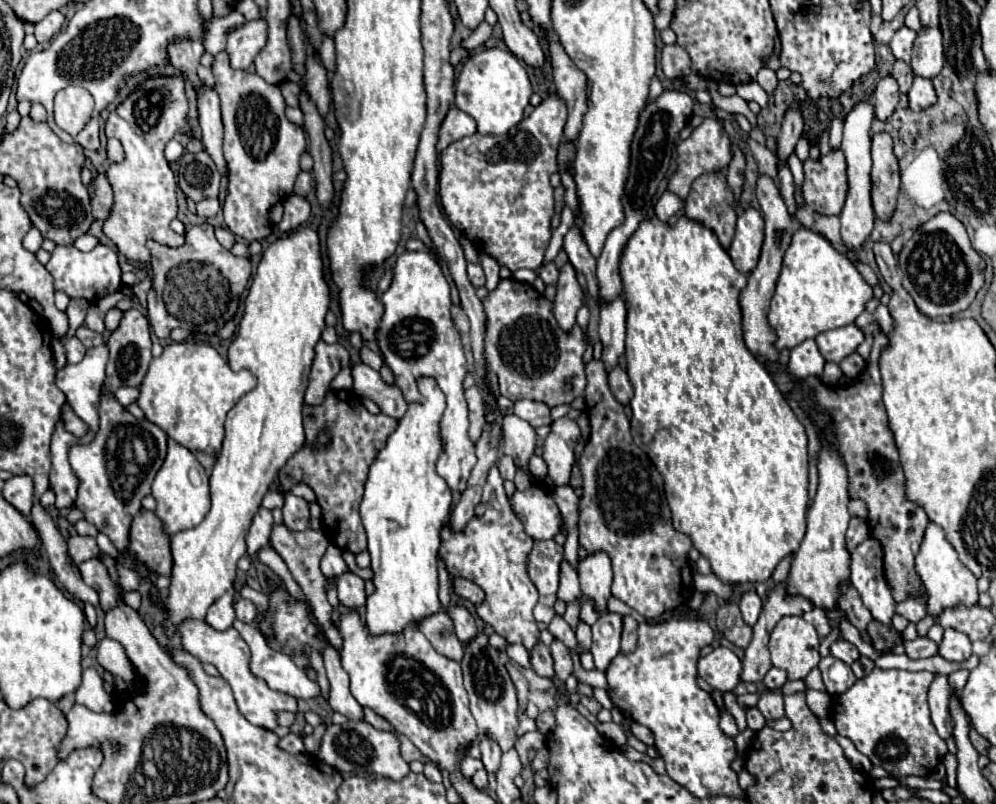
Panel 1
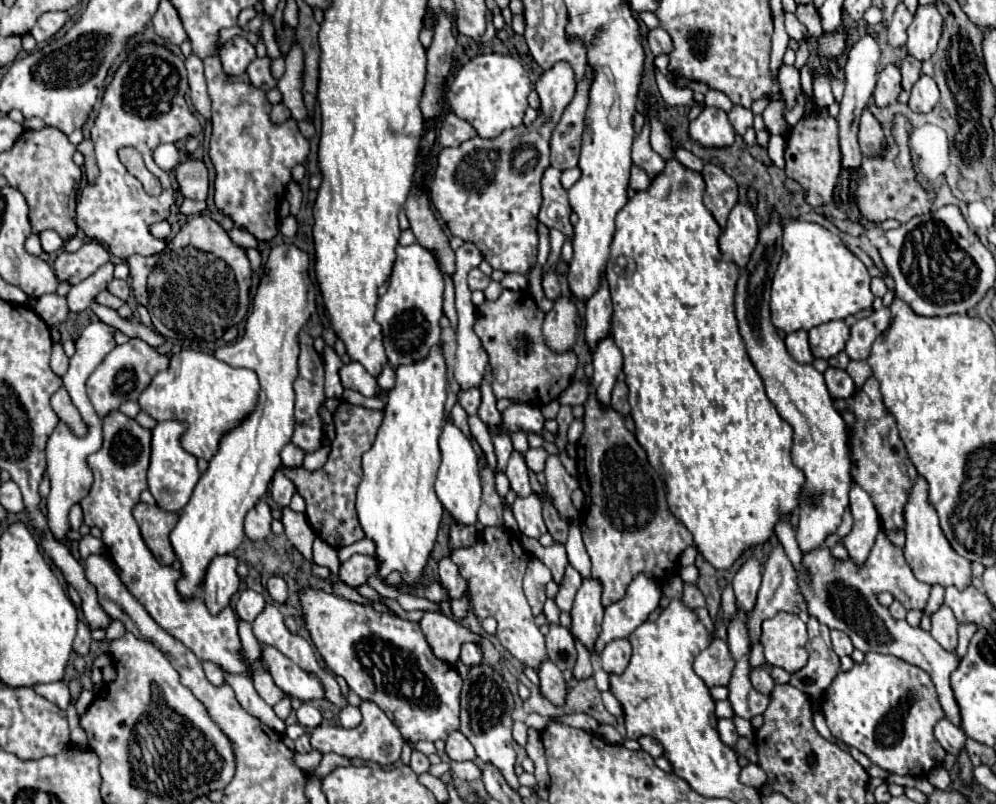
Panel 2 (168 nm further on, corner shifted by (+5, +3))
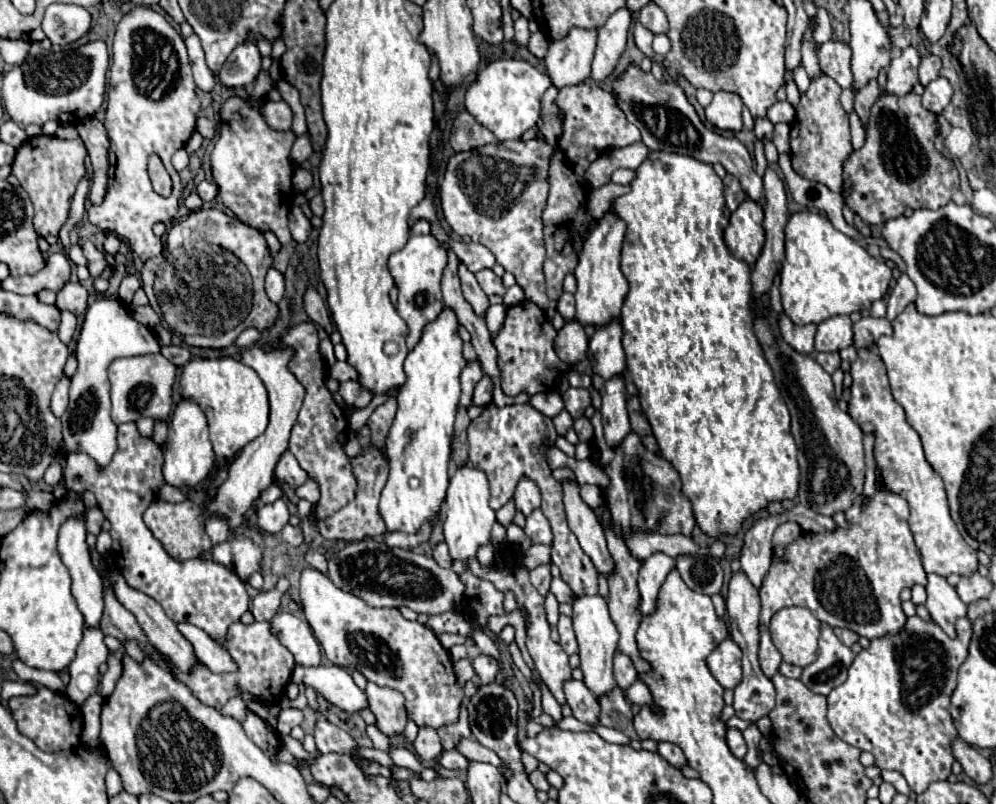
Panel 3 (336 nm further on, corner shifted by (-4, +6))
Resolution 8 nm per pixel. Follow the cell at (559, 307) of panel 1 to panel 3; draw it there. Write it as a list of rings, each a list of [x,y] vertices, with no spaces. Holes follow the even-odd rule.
[[[569,320],[565,322],[565,326],[557,332],[557,338],[555,338],[555,352],[557,356],[567,362],[567,364],[577,364],[579,360],[585,358],[587,354],[587,334],[581,326],[579,320]]]

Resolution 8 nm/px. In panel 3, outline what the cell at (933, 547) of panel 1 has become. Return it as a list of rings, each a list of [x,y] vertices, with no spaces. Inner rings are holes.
[[[857,350],[857,354],[857,360],[851,364],[853,384],[847,412],[863,432],[875,432],[875,462],[881,468],[885,486],[909,502],[909,526],[921,552],[925,572],[937,576],[971,576],[977,572],[977,552],[963,540],[949,516],[943,480],[925,460],[919,434],[907,424],[903,408],[893,400],[883,362],[869,350]]]

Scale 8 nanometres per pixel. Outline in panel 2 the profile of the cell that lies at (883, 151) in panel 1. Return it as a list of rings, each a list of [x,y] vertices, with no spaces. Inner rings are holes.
[[[864,109],[860,115],[860,125],[858,125],[858,145],[864,157],[868,155],[880,155],[880,151],[884,149],[886,143],[886,135],[878,123],[878,119]]]

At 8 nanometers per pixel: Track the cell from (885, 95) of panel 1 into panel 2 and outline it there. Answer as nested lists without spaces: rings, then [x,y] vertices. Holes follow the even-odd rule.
[[[886,65],[878,73],[878,83],[874,89],[874,101],[878,107],[886,107],[898,99],[900,91],[902,91],[900,81],[902,81],[902,77],[900,77],[898,65]]]

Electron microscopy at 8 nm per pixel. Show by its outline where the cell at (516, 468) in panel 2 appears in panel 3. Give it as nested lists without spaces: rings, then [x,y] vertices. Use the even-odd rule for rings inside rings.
[[[525,476],[519,480],[513,498],[515,498],[517,510],[521,510],[525,516],[529,516],[535,508],[541,506],[541,492],[539,492],[537,484]]]

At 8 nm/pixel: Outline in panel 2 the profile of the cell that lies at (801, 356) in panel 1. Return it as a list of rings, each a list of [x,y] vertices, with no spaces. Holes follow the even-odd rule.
[[[794,331],[794,333],[788,333],[786,339],[786,349],[788,353],[798,361],[798,363],[812,363],[814,357],[812,357],[812,351],[808,347],[808,333],[806,331]]]

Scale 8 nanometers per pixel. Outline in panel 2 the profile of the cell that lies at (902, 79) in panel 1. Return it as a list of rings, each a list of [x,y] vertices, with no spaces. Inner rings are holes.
[[[908,55],[908,57],[902,61],[900,69],[902,69],[902,89],[904,89],[904,91],[910,91],[912,85],[920,79],[922,63],[920,63],[918,59],[914,59],[912,55]]]

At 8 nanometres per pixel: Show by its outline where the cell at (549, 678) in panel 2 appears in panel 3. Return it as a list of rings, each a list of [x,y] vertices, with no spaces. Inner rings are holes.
[[[567,680],[565,682],[565,698],[567,704],[573,710],[573,716],[581,722],[587,724],[597,724],[599,722],[599,702],[597,696],[593,696],[593,692],[589,692],[589,688],[579,682],[579,680]]]

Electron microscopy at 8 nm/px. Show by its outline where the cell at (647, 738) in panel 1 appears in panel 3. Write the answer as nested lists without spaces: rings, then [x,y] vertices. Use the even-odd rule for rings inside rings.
[[[659,742],[657,752],[659,752],[669,764],[673,764],[675,768],[681,768],[681,766],[687,764],[687,760],[685,760],[685,756],[683,756],[683,750],[681,750],[679,746],[671,744],[671,742]]]

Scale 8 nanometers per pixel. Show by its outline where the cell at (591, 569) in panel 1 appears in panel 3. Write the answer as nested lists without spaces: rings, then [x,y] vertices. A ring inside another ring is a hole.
[[[601,594],[581,596],[573,602],[573,628],[575,628],[575,634],[577,634],[577,642],[579,642],[579,656],[581,656],[581,670],[585,674],[585,678],[583,678],[585,686],[595,696],[603,696],[603,694],[611,692],[611,688],[615,686],[615,680],[613,680],[613,652],[617,650],[619,632],[617,632],[613,620],[609,618],[607,602]]]

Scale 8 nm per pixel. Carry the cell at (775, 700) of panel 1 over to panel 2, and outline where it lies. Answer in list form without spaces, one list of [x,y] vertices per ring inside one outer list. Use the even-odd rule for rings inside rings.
[[[766,663],[766,665],[760,665],[760,667],[752,669],[750,681],[752,681],[752,685],[756,687],[756,691],[760,691],[760,693],[764,693],[764,695],[770,695],[772,687],[774,687],[774,679],[770,677],[770,665]]]

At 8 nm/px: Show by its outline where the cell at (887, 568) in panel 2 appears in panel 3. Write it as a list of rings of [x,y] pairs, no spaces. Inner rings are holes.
[[[877,490],[867,508],[863,508],[861,498],[857,498],[855,504],[845,512],[845,516],[851,528],[847,530],[837,528],[831,534],[803,532],[793,544],[787,546],[785,560],[775,560],[771,564],[767,580],[759,590],[763,626],[768,626],[771,616],[781,608],[803,606],[803,608],[809,608],[819,622],[829,624],[831,628],[849,628],[869,640],[891,636],[901,632],[901,628],[905,628],[907,616],[901,610],[899,592],[903,588],[913,588],[915,584],[921,584],[921,586],[927,584],[927,574],[921,566],[921,554],[913,542],[913,536],[907,524],[907,518],[909,518],[907,502],[893,492]]]

